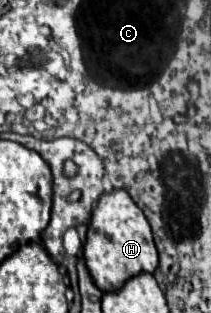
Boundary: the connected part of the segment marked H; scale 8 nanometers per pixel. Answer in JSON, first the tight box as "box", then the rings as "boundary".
{"box":[83,190,159,294],"boundary":[[[113,190],[99,198],[87,230],[83,256],[95,286],[105,294],[119,292],[133,276],[143,272],[153,274],[157,270],[159,254],[151,236],[151,226],[125,190]]]}

